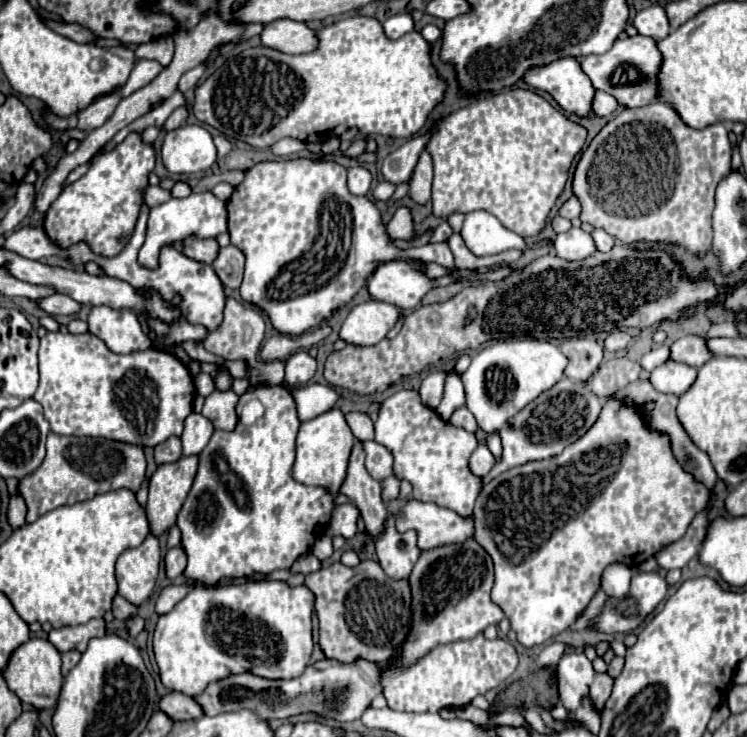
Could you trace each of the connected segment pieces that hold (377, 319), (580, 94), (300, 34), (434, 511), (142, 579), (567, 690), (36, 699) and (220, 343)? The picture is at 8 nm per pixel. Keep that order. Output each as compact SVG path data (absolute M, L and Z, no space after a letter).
M367 301L357 305L341 327L341 339L351 345L379 343L399 321L401 309L383 301Z
M565 57L545 69L533 69L525 75L525 81L535 89L545 89L565 111L585 119L593 115L595 87L589 77L581 73L579 61Z
M281 19L269 23L261 33L261 45L269 45L283 53L309 53L319 47L317 33L303 21Z
M411 499L397 513L397 529L415 529L419 533L417 545L425 549L435 549L453 543L465 543L473 537L475 525L473 517L461 517L451 509L441 509L439 505L429 505Z
M149 533L139 547L121 553L117 559L119 595L133 605L141 605L155 587L159 561L159 541L153 533Z
M571 651L561 657L557 665L557 687L559 699L567 707L567 711L577 709L581 697L589 693L593 677L595 671L591 667L591 661L581 651Z
M33 637L27 643L19 645L11 657L7 667L3 669L3 677L9 685L9 689L27 705L33 705L37 709L47 709L53 707L57 703L59 691L61 691L61 655L59 651L47 641L47 639L39 639Z
M227 297L225 319L223 319L223 323L221 323L221 327L217 331L207 335L207 339L203 341L203 347L209 353L215 353L215 355L219 355L223 359L247 359L255 367L255 365L259 365L257 363L257 351L259 351L259 345L263 341L263 333L265 333L265 323L259 317L259 313L249 311L247 307L243 307L233 297Z

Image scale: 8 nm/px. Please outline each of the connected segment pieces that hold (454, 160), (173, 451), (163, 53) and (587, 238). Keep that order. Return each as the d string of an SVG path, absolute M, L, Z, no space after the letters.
M503 89L471 103L445 117L427 145L435 167L433 213L447 217L455 211L469 213L483 209L521 237L537 235L543 229L549 209L565 187L569 167L583 149L585 137L587 131L583 127L569 121L549 101L527 89Z
M175 435L169 437L169 439L165 439L163 443L159 443L155 447L155 461L157 461L157 465L161 465L161 463L173 463L179 457L181 457L181 439L175 437Z
M159 37L157 41L145 43L139 49L135 49L135 55L139 59L155 59L161 65L169 65L173 57L173 39L171 37Z
M571 227L567 233L559 233L555 237L555 253L561 259L575 261L581 257L589 257L595 253L595 243L589 233L579 227Z

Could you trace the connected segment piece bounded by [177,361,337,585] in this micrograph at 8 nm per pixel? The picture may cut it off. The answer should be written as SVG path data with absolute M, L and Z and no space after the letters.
M247 361L245 367L245 379L249 381L249 387L239 397L237 415L243 415L243 407L249 399L259 399L265 407L265 413L251 425L239 421L233 431L213 431L207 447L199 455L195 481L177 515L177 527L181 529L181 547L187 553L187 567L183 575L205 585L215 585L217 581L231 577L249 577L251 573L269 575L275 569L289 569L299 555L311 551L315 539L319 537L319 533L323 533L325 523L329 523L331 519L337 497L325 487L303 485L293 479L293 443L301 425L295 399L285 385L251 383L251 367L247 365Z

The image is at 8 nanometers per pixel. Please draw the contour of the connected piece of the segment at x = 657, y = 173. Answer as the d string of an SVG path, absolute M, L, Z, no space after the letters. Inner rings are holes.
M655 101L645 107L629 109L625 107L613 121L609 121L597 137L583 151L575 175L573 175L573 195L581 201L579 219L591 223L593 227L605 229L609 235L621 239L623 243L633 241L665 241L683 245L685 249L703 255L711 247L711 213L715 207L715 187L731 171L731 143L723 123L709 125L705 129L687 127L673 107L663 101ZM601 147L601 181L599 173L593 177L595 159Z

